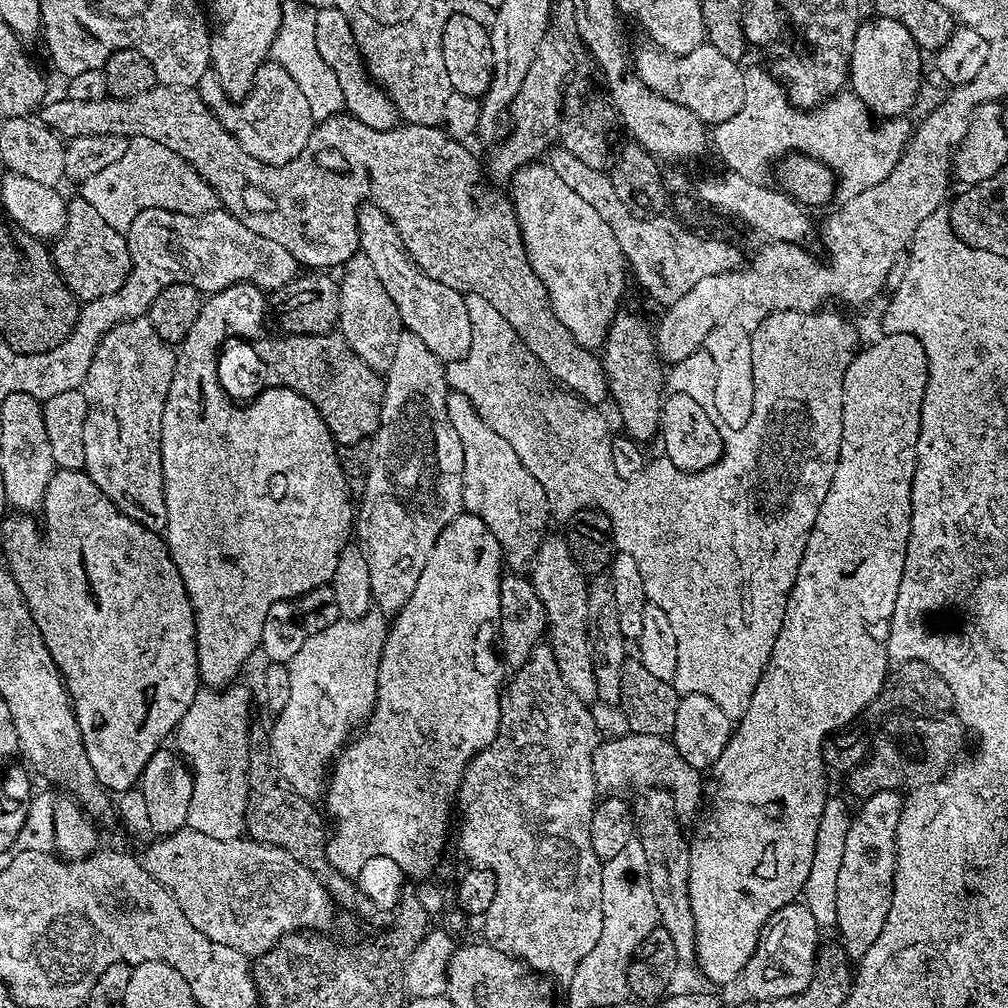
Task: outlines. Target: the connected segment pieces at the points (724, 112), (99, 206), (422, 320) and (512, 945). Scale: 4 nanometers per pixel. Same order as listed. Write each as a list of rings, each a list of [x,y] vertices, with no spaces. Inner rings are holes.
[[[707,42],[700,44],[698,50],[690,50],[690,54],[685,56],[666,56],[655,47],[648,46],[634,60],[635,75],[651,92],[684,106],[708,126],[726,122],[734,118],[738,110],[742,110],[744,72],[740,67],[737,61],[726,58],[726,54]]]
[[[150,138],[129,139],[126,154],[122,154],[118,162],[106,166],[106,170],[94,174],[94,178],[86,178],[84,183],[79,185],[78,192],[86,198],[86,202],[90,202],[90,206],[94,206],[94,210],[98,210],[98,214],[102,214],[102,218],[106,218],[106,222],[110,222],[110,226],[118,230],[130,227],[136,215],[147,208],[170,208],[173,212],[191,216],[215,212],[218,208],[216,191],[178,154],[174,154],[174,150],[166,150],[166,146]]]
[[[364,206],[356,213],[356,221],[360,235],[359,251],[370,258],[379,281],[398,308],[403,327],[418,334],[418,338],[426,344],[426,350],[440,361],[462,360],[470,350],[470,314],[466,314],[465,297],[450,290],[450,286],[442,286],[442,282],[430,278],[408,257],[395,224],[385,212]]]
[[[547,642],[536,645],[532,657],[526,663],[515,669],[516,676],[503,685],[500,694],[500,725],[498,734],[485,746],[474,759],[468,763],[468,768],[460,780],[458,793],[458,812],[460,808],[460,848],[468,859],[469,865],[490,870],[496,876],[498,890],[494,894],[494,902],[490,910],[486,910],[482,917],[484,923],[483,943],[494,950],[504,952],[507,956],[514,956],[521,964],[527,964],[533,972],[541,976],[561,980],[564,986],[571,984],[572,976],[576,973],[577,966],[594,950],[596,937],[602,934],[602,874],[600,873],[602,861],[594,854],[590,846],[590,822],[592,810],[598,803],[598,785],[596,771],[592,765],[592,754],[596,751],[598,737],[596,737],[596,720],[588,713],[589,705],[581,702],[576,695],[568,689],[568,683],[560,676],[558,664],[552,654],[552,648]]]

